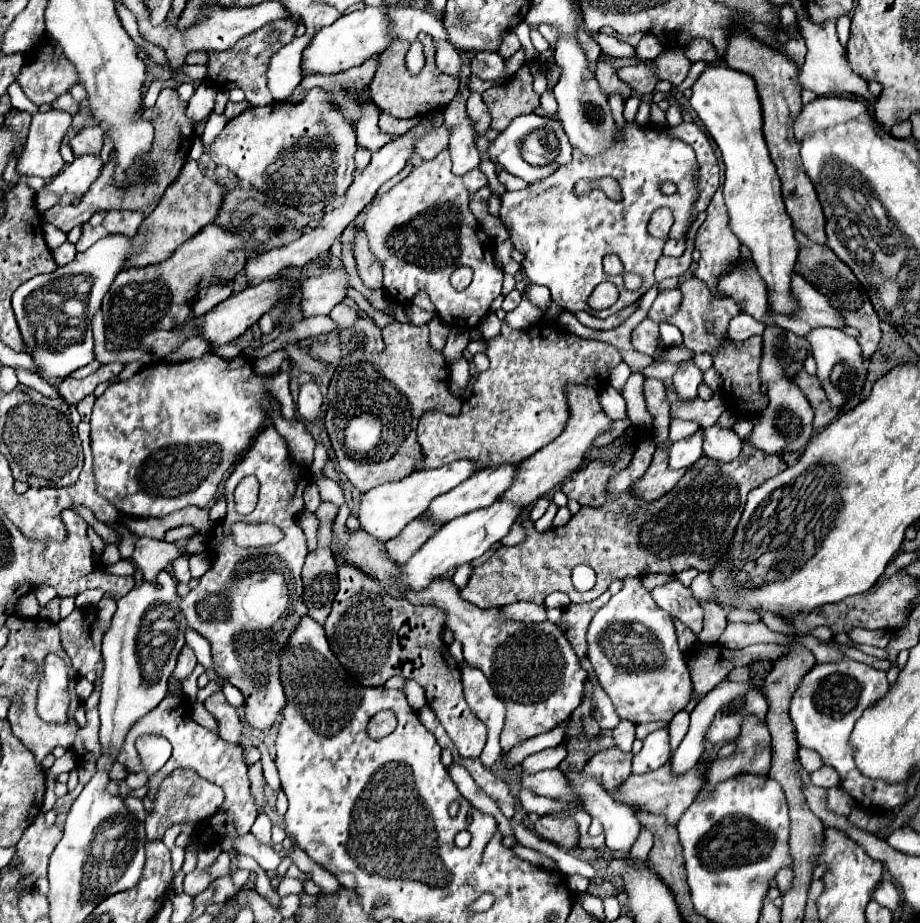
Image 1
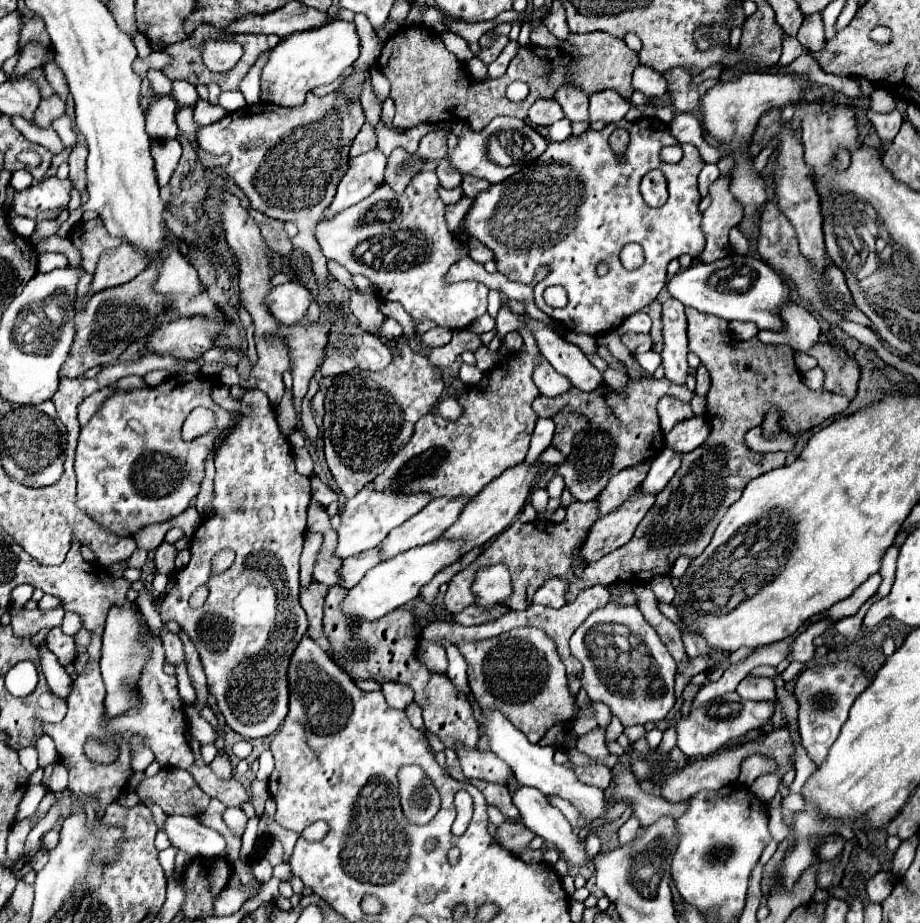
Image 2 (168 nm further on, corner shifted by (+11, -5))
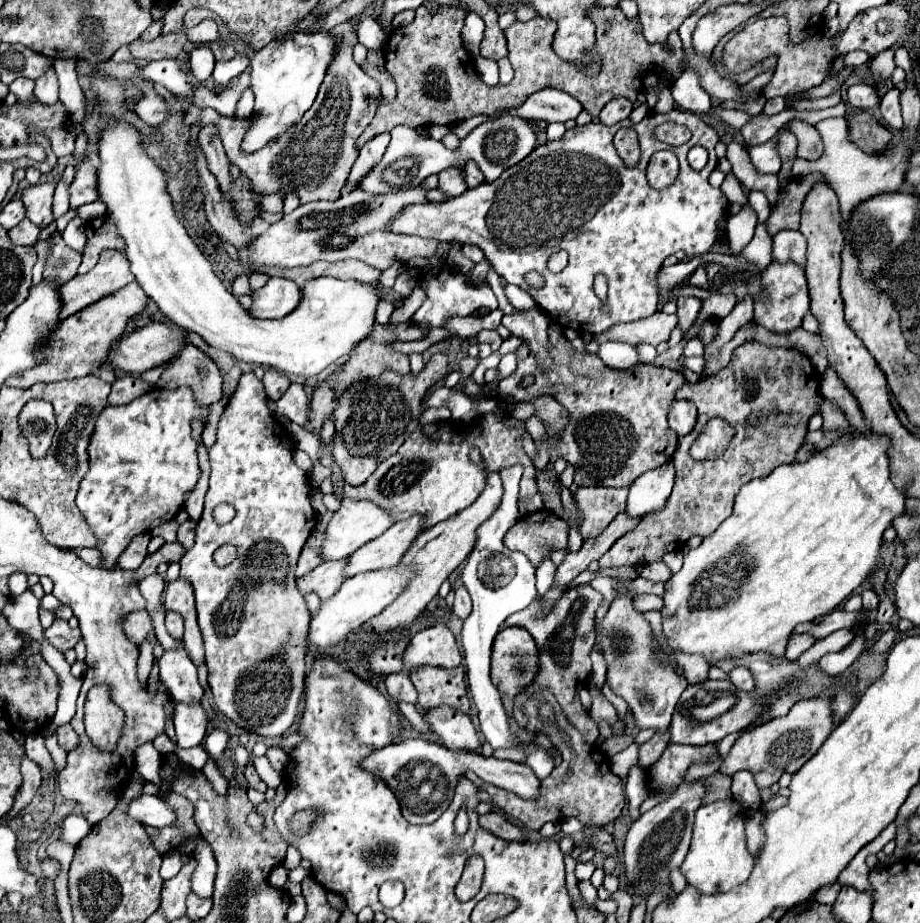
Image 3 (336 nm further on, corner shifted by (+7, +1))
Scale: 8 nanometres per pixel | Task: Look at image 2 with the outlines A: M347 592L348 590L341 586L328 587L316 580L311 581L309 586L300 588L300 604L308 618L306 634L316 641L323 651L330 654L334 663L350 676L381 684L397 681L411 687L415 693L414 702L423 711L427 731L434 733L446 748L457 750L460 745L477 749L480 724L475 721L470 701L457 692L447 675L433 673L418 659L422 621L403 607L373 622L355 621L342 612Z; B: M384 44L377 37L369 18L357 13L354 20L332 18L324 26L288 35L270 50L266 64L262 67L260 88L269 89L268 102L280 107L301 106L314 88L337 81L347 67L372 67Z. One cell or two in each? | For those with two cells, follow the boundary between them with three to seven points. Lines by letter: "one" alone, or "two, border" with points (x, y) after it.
A: two, border (329, 587), (323, 602), (321, 627), (330, 645), (330, 653)
B: two, border (352, 21), (360, 40), (360, 52), (353, 64), (354, 66)

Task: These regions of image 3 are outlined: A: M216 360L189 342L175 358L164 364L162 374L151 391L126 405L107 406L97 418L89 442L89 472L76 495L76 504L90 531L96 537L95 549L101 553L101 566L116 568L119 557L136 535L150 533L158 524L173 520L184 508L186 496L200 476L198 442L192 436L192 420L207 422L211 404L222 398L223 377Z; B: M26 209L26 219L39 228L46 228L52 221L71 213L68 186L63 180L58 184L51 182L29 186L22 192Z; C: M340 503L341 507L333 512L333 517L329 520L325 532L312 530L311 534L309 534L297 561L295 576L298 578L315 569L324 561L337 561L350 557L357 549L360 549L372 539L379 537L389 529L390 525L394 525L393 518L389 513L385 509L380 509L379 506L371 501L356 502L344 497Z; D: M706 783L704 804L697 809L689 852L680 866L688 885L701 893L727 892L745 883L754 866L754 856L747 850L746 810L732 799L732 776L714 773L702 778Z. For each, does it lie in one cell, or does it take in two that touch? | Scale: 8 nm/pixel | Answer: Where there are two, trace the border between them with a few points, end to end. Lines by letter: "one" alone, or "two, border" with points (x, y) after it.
A: two, border (155, 386), (168, 389), (186, 386), (191, 390), (193, 399), (199, 405), (207, 407)
B: two, border (56, 185), (51, 204), (54, 219)
C: two, border (324, 532), (324, 538), (319, 547), (320, 556), (324, 560)
D: two, border (731, 798), (708, 801), (704, 804)

